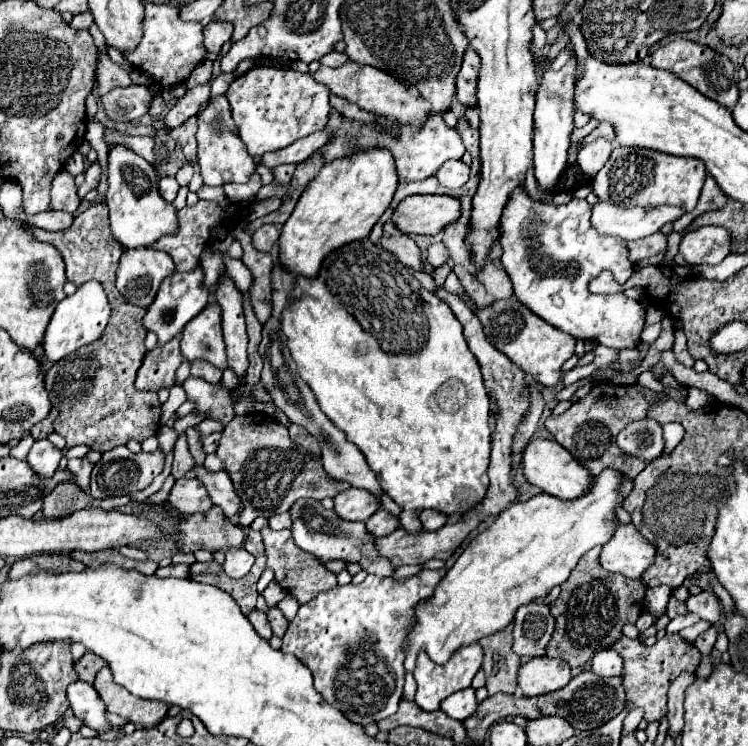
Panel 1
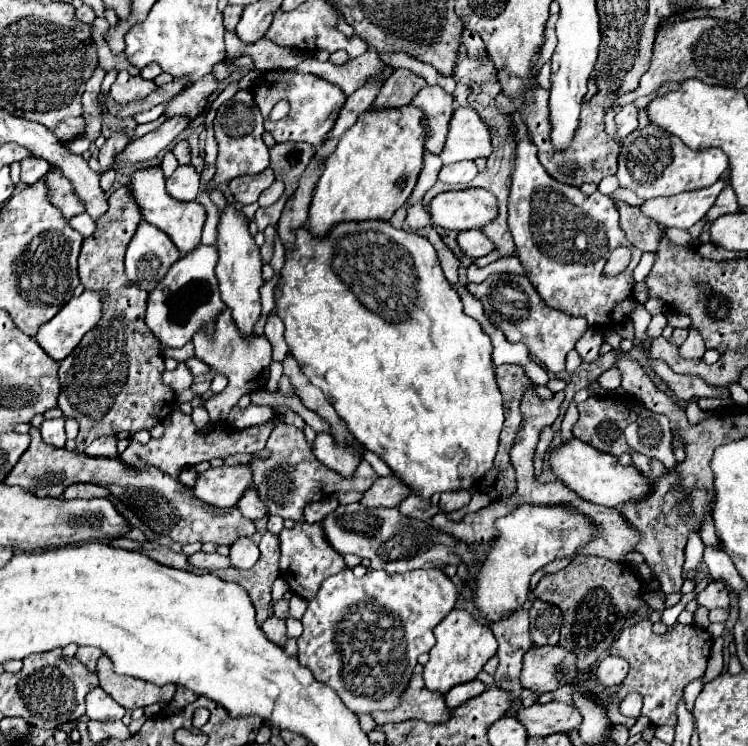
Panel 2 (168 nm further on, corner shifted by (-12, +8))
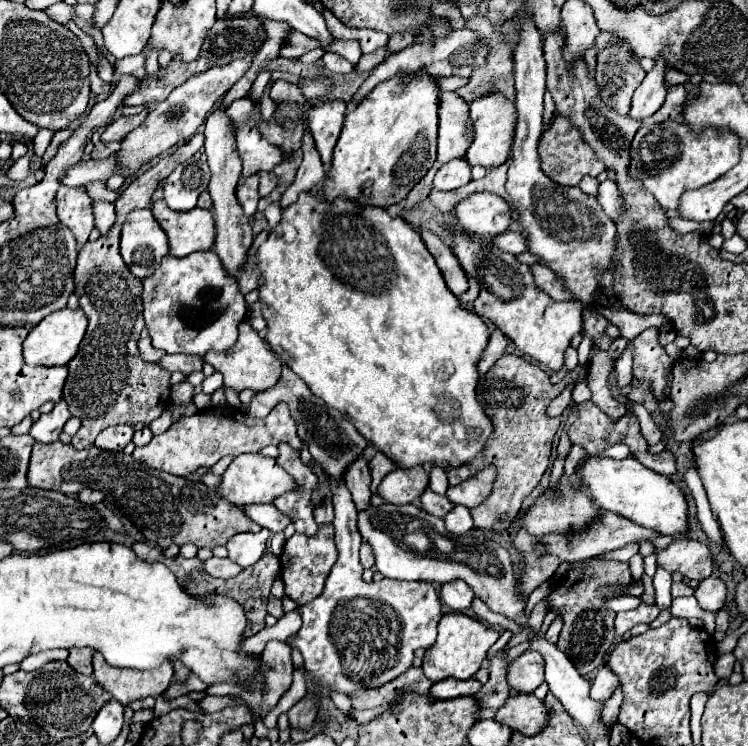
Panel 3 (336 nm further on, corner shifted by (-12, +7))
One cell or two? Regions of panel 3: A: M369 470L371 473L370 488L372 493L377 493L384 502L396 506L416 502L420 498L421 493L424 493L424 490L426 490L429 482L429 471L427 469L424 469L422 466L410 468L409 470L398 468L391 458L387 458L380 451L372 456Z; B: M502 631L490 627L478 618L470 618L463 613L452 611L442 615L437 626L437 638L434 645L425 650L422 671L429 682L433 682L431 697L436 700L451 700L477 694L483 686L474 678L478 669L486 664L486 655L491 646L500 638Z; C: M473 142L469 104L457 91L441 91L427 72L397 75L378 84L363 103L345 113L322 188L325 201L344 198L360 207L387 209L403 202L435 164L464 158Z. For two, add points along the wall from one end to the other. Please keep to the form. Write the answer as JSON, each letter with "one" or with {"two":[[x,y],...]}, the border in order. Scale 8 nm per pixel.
{"A":{"two":[[396,467],[381,479],[376,489],[377,492]]},"B":{"two":[[473,677],[467,679],[447,677],[433,683]]},"C":{"two":[[441,91],[436,103],[438,119],[436,132],[437,160]]}}

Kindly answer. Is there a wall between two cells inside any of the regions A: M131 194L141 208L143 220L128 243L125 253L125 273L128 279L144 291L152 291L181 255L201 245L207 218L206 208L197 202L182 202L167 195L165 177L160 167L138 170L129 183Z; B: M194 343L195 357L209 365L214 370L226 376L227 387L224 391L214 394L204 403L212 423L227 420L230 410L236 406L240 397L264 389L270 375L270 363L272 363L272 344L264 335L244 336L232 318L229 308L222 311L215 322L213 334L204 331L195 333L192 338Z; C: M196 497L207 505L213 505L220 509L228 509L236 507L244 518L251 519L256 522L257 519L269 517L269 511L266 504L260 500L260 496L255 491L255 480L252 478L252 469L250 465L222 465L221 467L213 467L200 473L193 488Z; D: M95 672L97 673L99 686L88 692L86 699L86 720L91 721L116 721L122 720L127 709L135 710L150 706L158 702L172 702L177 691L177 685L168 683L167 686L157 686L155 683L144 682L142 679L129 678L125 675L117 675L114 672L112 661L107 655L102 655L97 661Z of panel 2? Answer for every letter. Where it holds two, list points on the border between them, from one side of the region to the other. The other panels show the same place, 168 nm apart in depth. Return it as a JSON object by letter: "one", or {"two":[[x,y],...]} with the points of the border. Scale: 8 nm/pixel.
{"A":{"two":[[143,220],[145,219],[157,226],[181,254]]},"B":"one","C":{"two":[[254,488],[250,488],[235,506]]},"D":{"two":[[98,686],[103,688],[126,709]]}}

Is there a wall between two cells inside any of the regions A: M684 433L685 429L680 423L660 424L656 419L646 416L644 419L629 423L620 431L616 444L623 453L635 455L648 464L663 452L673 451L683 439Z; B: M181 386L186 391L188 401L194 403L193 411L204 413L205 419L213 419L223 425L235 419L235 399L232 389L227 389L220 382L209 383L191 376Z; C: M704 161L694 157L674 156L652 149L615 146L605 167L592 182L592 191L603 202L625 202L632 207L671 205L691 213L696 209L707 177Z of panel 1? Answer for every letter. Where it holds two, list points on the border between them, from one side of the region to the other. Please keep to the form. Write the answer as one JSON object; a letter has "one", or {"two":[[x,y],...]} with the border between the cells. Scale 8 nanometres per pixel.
{"A":{"two":[[663,424],[663,438],[663,451]]},"B":"one","C":"one"}

